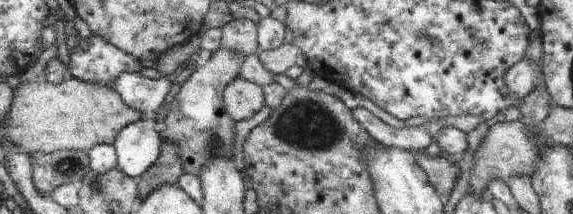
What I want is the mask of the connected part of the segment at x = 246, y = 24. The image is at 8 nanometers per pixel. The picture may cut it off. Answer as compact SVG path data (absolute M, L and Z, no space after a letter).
M232 19L222 27L221 47L243 53L245 57L259 49L258 25L250 19Z

